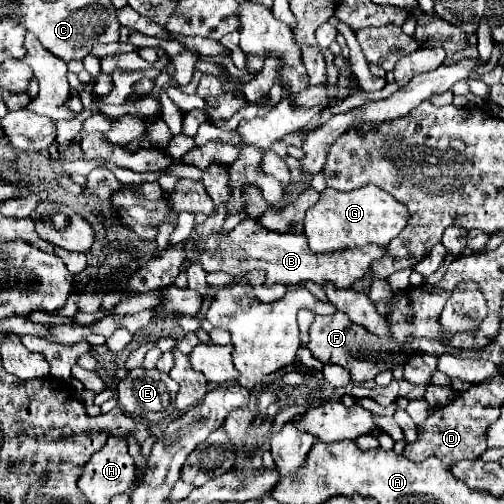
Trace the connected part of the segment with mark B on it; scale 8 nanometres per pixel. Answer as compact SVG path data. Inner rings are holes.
M242 220L234 230L220 234L214 232L210 238L200 240L194 236L194 240L186 246L186 258L190 262L198 262L206 272L226 272L228 276L246 276L250 270L260 268L266 270L266 286L272 286L276 282L280 284L300 284L300 282L334 282L336 288L352 288L352 284L364 280L370 276L372 262L382 258L386 248L368 244L362 248L350 248L340 252L326 252L316 254L308 248L304 234L280 234L266 230L258 220ZM202 248L202 254L196 254L194 250Z

